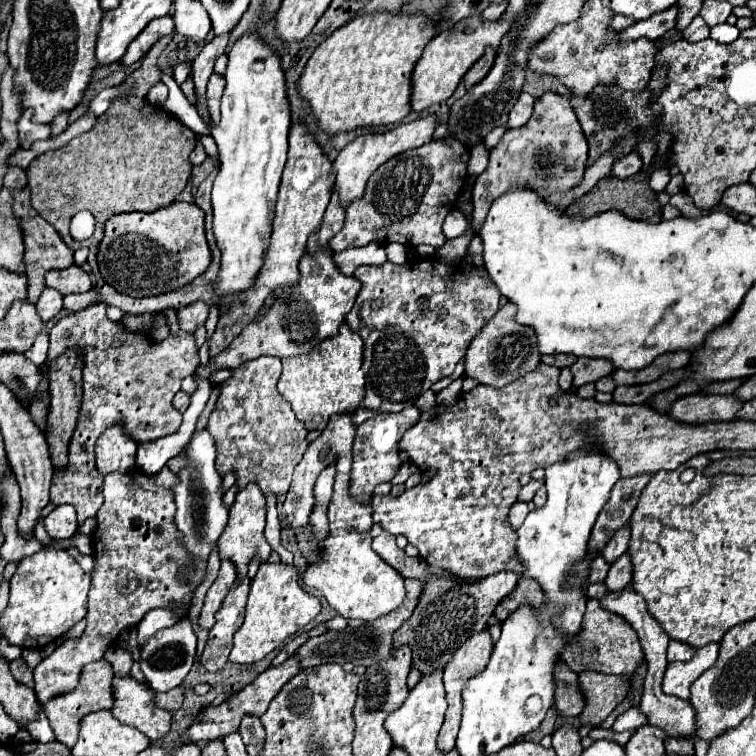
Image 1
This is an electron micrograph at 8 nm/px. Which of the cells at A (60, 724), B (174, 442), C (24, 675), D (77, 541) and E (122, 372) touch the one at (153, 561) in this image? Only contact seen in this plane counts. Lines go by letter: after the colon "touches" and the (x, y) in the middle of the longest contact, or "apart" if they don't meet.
A: touches (78, 681)
B: touches (149, 473)
C: touches (33, 677)
D: touches (92, 545)
E: touches (102, 495)

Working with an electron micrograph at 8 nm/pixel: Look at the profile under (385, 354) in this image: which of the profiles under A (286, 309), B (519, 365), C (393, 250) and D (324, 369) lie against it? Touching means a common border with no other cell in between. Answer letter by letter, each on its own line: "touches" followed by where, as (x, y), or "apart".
A: touches (356, 296)
B: touches (479, 331)
C: touches (399, 263)
D: touches (362, 353)

